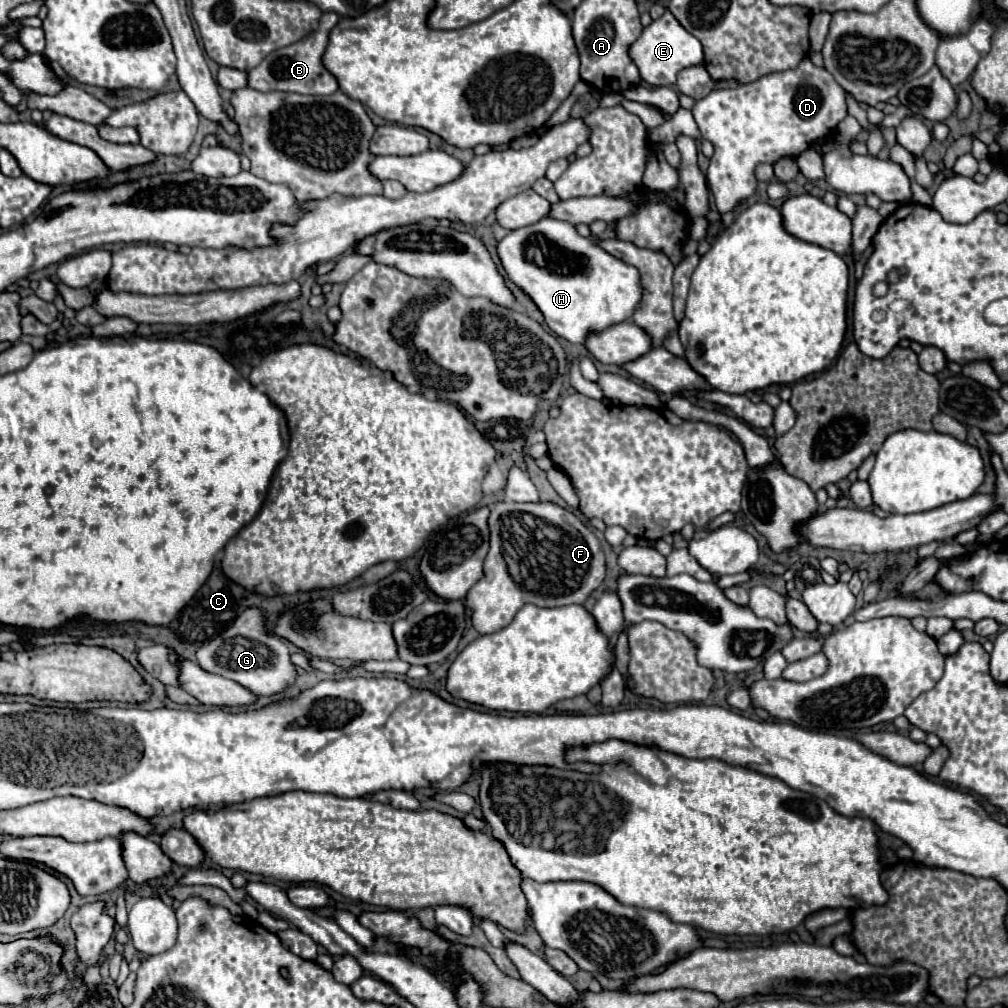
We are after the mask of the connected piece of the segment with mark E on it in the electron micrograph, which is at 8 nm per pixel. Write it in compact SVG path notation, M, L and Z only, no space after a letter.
M667 9L663 13L663 17L659 17L649 27L645 27L641 37L629 45L629 57L637 65L641 79L645 83L649 83L653 87L661 87L661 85L675 85L677 73L681 69L699 65L703 61L703 49L701 49L701 43L697 41L697 37L687 33L681 27L681 23L673 17L673 13Z

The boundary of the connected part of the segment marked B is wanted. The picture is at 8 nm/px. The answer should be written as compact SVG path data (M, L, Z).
M325 11L319 23L319 29L313 31L307 39L297 41L289 47L281 47L273 53L269 53L255 69L247 73L247 87L269 93L269 91L293 91L293 93L305 93L305 95L329 95L335 93L337 81L335 77L321 65L321 55L327 47L327 35L339 21L339 15L333 11Z

